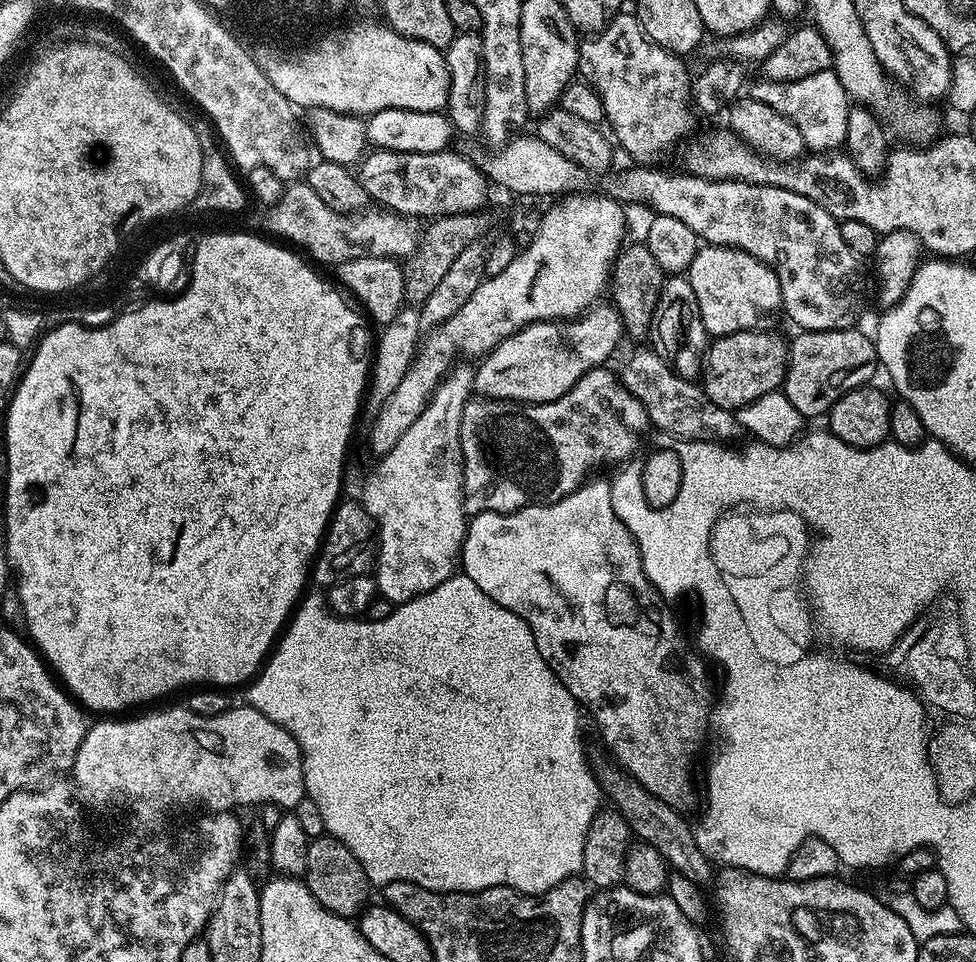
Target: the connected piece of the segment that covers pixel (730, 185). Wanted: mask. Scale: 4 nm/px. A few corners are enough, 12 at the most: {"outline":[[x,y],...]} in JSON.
{"outline":[[628,166],[603,177],[708,246],[774,270],[805,332],[853,327],[840,221],[769,184]]}

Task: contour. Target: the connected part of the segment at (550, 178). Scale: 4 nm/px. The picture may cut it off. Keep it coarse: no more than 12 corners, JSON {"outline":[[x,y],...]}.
{"outline":[[535,134],[478,160],[495,187],[556,198],[586,173]]}

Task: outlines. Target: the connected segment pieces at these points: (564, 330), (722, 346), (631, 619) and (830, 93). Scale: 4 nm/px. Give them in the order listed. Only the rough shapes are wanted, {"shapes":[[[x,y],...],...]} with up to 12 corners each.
{"shapes":[[[615,307],[527,324],[474,368],[489,400],[545,404],[607,365]],[[772,332],[709,343],[702,387],[738,410],[783,385],[788,344]],[[607,479],[468,520],[532,628],[603,747],[681,806],[706,660]],[[835,71],[763,78],[747,95],[790,118],[805,149],[843,145],[850,97]]]}

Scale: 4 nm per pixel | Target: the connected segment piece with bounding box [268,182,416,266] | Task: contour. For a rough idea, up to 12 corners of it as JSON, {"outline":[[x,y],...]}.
{"outline":[[307,182],[271,205],[268,228],[315,263],[410,256],[397,213],[336,212]]}

